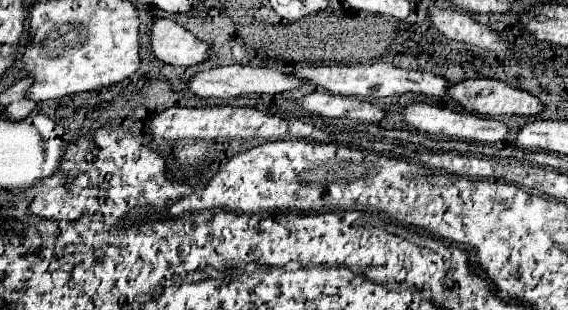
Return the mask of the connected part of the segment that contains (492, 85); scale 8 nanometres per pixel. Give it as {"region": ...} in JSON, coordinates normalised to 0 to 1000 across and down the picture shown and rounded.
{"region":[[[826,255],[794,281],[790,306],[815,352],[843,371],[921,371],[938,377],[960,358],[960,339],[942,306],[900,281],[875,255]]]}

